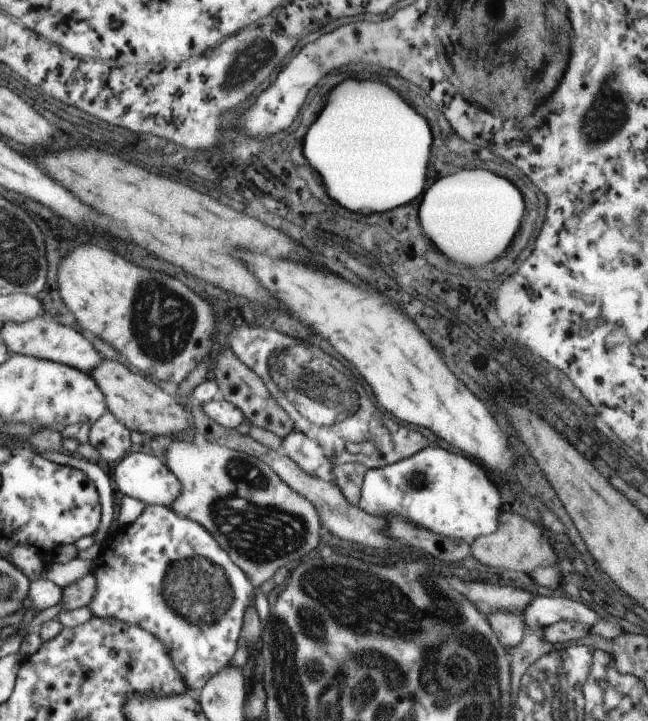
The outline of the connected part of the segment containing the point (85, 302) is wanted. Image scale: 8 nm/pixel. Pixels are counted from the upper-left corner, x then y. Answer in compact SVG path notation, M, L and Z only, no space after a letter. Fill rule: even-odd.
M80 246L68 258L62 259L60 268L58 282L66 307L71 309L87 333L104 338L104 342L124 356L128 366L136 372L152 379L180 384L202 361L202 356L212 357L212 308L180 280L144 270L102 246Z

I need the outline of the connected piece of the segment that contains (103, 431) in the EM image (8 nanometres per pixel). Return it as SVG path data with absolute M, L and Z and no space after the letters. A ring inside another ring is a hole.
M107 411L96 424L92 425L90 443L99 451L102 460L118 462L132 446L130 432L127 425L116 420L116 416Z

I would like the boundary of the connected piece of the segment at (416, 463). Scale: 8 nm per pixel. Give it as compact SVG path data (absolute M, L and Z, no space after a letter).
M439 445L424 448L410 458L386 465L382 468L367 469L363 478L359 505L364 512L378 517L398 516L406 522L422 526L438 536L466 540L474 544L481 536L490 536L496 532L498 526L498 512L500 512L500 496L496 486L490 482L486 472L466 458L464 454L456 454L444 450Z

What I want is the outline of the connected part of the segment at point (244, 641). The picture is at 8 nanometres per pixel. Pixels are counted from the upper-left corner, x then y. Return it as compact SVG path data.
M246 608L244 626L242 626L240 640L238 640L238 650L229 660L230 666L234 666L234 668L246 666L252 650L256 647L255 644L260 639L261 632L261 620L256 608Z

